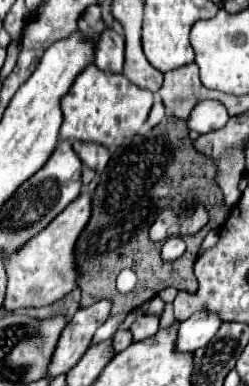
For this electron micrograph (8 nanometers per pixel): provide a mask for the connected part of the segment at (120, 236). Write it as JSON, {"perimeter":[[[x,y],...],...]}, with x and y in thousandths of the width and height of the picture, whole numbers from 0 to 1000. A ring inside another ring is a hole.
{"perimeter":[[[675,303],[578,350],[546,350],[514,376],[466,381],[458,402],[434,417],[434,433],[402,453],[386,495],[369,500],[369,557],[353,588],[337,588],[321,619],[305,624],[305,687],[321,702],[313,744],[329,749],[321,801],[345,801],[402,775],[442,775],[442,816],[522,811],[570,795],[594,775],[627,769],[659,744],[707,733],[723,733],[723,754],[787,759],[795,728],[779,718],[779,681],[803,635],[835,604],[835,588],[787,604],[787,630],[755,635],[739,666],[691,681],[643,671],[651,630],[610,630],[594,614],[594,593],[618,578],[635,547],[651,541],[651,521],[659,536],[675,536],[675,526],[715,531],[731,516],[763,510],[787,510],[811,531],[827,531],[859,567],[851,583],[892,583],[924,541],[900,531],[900,505],[859,474],[859,453],[867,433],[851,412],[827,412],[771,381],[747,313],[707,303]],[[498,692],[522,692],[554,707],[554,738],[514,764],[482,764],[458,744],[466,712]]]}

